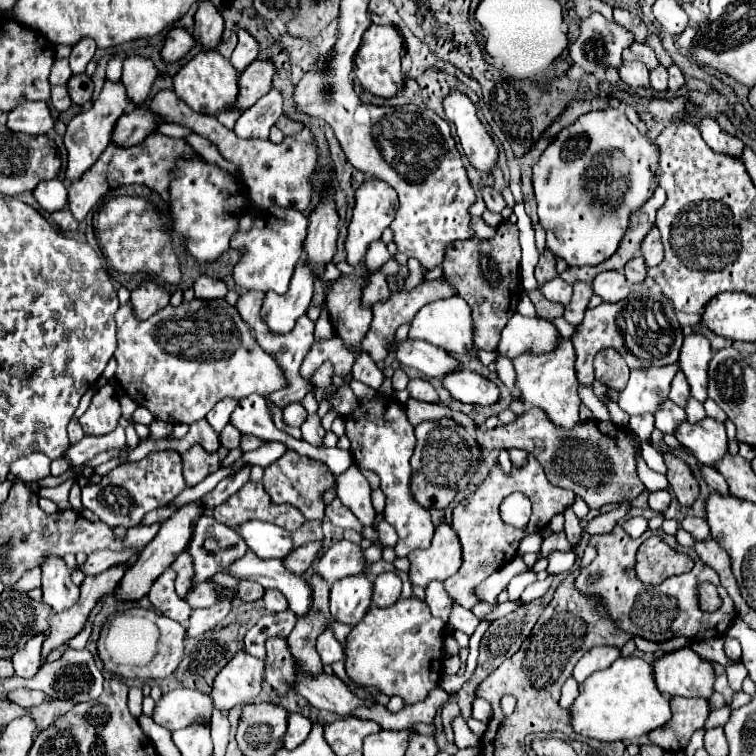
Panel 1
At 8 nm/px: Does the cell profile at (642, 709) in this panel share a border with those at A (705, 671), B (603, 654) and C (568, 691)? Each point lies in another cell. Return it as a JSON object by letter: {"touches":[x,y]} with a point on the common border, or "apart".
{"A":{"touches":[655,683]},"B":{"touches":[600,670]},"C":{"touches":[576,698]}}

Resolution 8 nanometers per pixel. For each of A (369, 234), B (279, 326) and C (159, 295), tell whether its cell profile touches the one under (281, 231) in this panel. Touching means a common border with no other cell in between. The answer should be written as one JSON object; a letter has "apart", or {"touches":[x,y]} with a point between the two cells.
{"A":"apart","B":{"touches":[289,282]},"C":"apart"}

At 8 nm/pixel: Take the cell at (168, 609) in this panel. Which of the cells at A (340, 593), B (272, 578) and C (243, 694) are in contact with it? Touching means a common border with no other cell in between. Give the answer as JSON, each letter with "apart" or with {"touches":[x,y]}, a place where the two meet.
{"A":"apart","B":"apart","C":"apart"}

